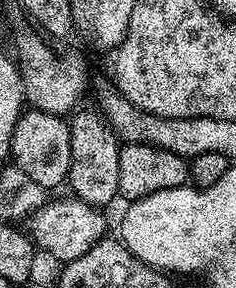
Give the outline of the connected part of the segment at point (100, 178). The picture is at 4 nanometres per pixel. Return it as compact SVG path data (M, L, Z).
M100 111L72 113L69 133L71 134L71 166L69 167L68 187L73 187L72 195L78 200L106 206L113 199L118 199L119 193L119 154L122 145L119 137L105 122Z

